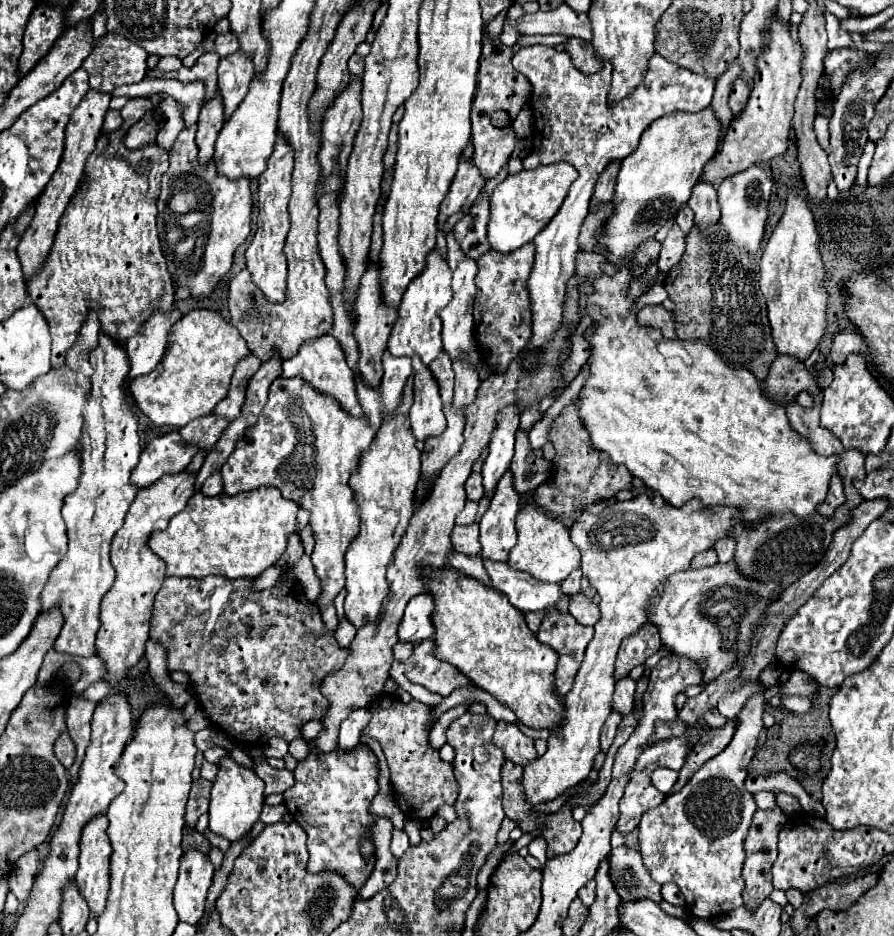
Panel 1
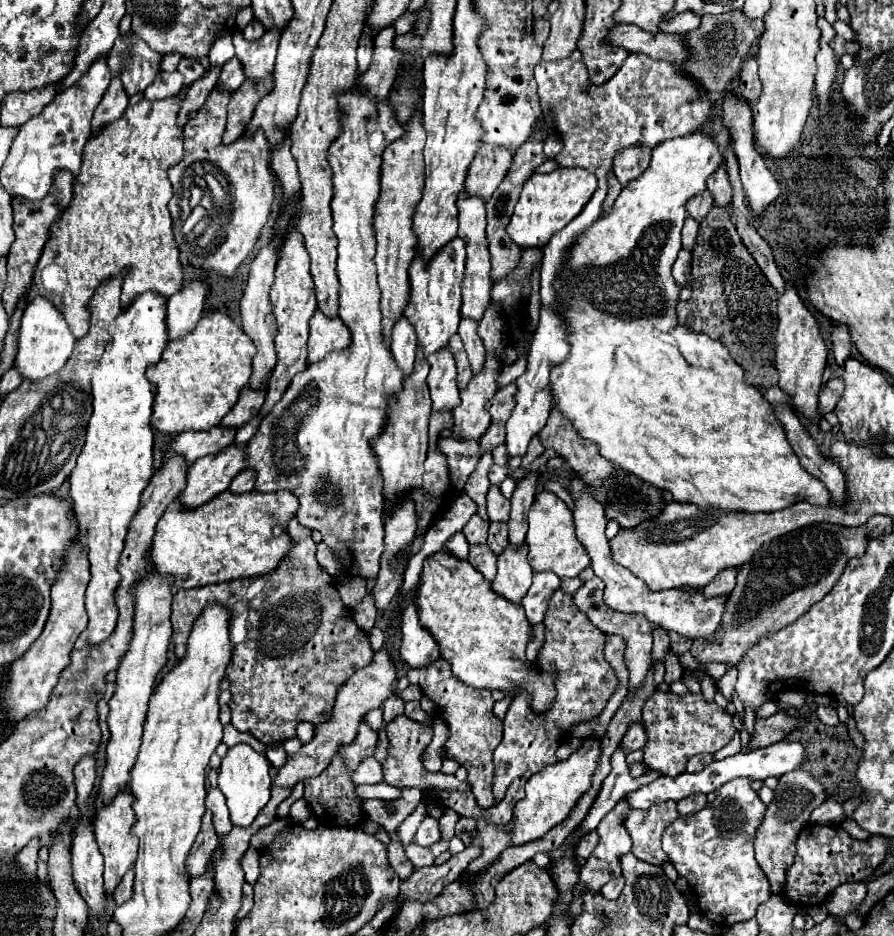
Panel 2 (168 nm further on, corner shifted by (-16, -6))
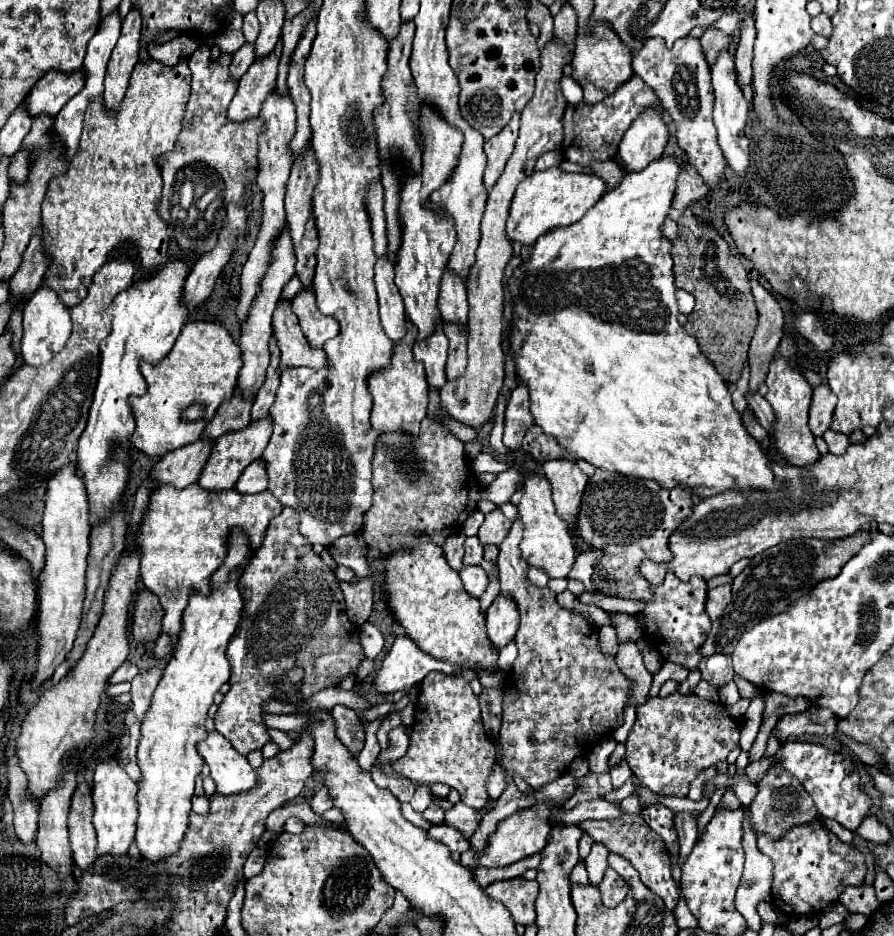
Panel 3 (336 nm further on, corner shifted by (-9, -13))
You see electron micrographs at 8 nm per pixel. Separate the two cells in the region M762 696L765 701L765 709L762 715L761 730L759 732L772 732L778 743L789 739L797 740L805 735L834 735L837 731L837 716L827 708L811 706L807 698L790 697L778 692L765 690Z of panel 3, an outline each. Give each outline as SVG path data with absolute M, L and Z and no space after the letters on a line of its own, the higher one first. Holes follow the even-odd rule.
M765 690L762 696L765 701L765 709L759 732L772 732L775 723L784 714L804 712L811 708L809 700L803 697L790 697L770 690Z
M811 706L804 712L784 714L773 727L778 743L789 739L797 740L805 735L834 735L837 731L837 716L827 708Z

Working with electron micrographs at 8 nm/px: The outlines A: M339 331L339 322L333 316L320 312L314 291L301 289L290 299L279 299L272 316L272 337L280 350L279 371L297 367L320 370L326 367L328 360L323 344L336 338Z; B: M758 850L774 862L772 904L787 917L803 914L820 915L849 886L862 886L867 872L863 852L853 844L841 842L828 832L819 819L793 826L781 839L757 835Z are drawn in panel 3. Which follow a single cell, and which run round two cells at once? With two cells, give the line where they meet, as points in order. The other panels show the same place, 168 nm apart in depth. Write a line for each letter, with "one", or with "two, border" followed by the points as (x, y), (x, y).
A: two, border (291, 298), (291, 309), (296, 315), (304, 338), (312, 347), (321, 349)
B: one

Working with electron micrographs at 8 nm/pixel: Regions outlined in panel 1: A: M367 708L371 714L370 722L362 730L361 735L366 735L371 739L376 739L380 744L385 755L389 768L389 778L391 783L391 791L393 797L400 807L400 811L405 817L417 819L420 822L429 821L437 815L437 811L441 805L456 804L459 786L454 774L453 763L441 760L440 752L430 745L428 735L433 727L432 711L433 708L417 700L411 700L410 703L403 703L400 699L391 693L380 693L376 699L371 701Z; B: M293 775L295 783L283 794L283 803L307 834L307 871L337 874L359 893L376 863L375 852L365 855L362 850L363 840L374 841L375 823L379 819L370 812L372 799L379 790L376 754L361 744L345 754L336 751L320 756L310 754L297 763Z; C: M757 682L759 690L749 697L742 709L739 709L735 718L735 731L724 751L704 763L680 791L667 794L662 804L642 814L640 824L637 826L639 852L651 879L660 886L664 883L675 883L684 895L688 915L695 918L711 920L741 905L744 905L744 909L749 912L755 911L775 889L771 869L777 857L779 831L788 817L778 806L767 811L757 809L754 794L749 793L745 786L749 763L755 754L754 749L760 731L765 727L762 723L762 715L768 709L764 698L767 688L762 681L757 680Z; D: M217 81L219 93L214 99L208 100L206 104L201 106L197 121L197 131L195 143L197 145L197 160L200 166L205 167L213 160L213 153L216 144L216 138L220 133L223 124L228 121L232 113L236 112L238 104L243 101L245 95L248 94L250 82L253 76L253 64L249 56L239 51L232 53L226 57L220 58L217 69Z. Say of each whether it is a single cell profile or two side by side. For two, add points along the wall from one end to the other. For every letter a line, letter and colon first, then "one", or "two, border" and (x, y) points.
A: one
B: one
C: two, border (757, 809), (743, 841), (745, 857), (740, 873), (743, 881), (743, 904)
D: two, border (220, 93), (222, 108), (224, 122)

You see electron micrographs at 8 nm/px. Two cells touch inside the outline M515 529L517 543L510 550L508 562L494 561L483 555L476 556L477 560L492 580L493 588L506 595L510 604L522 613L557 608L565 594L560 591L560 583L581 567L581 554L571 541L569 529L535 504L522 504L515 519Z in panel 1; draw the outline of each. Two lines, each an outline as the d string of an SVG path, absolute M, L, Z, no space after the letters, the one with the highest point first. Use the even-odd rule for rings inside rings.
M535 504L521 506L515 519L517 543L510 550L507 565L517 572L532 576L545 584L560 584L572 571L580 569L581 554L572 543L569 529L556 517L543 512Z
M483 555L476 558L492 580L493 588L506 595L510 604L524 614L557 608L564 597L560 584L535 581L532 576L511 569L507 562L494 561Z

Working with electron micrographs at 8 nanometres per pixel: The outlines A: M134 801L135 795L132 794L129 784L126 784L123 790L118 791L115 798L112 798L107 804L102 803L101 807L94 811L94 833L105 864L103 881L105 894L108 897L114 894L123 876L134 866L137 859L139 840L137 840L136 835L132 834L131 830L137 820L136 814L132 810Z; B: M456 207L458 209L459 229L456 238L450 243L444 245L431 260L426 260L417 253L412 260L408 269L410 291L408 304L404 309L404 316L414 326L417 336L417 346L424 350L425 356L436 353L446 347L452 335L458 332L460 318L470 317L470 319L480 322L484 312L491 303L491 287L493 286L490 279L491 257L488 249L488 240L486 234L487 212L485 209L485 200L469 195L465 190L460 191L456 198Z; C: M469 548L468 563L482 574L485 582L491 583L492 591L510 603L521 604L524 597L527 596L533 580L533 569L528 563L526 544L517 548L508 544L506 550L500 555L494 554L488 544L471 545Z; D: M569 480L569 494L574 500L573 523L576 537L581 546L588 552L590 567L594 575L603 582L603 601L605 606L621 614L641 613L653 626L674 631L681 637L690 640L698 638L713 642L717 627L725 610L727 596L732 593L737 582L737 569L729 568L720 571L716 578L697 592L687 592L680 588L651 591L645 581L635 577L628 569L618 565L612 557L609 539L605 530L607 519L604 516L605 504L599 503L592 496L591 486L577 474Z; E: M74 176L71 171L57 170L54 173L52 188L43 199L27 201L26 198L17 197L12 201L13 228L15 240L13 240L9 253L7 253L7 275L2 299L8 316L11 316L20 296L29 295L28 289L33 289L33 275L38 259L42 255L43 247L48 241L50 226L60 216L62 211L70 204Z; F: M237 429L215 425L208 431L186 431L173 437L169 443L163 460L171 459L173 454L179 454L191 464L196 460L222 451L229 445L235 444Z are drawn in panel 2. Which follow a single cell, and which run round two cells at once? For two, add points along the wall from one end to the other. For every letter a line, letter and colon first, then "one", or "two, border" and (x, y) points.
A: one
B: two, border (456, 236), (459, 236), (465, 245), (464, 274), (460, 283), (461, 315)
C: two, border (497, 555), (496, 574), (491, 583)
D: two, border (702, 589), (702, 594), (706, 598), (726, 598)
E: one
F: one

